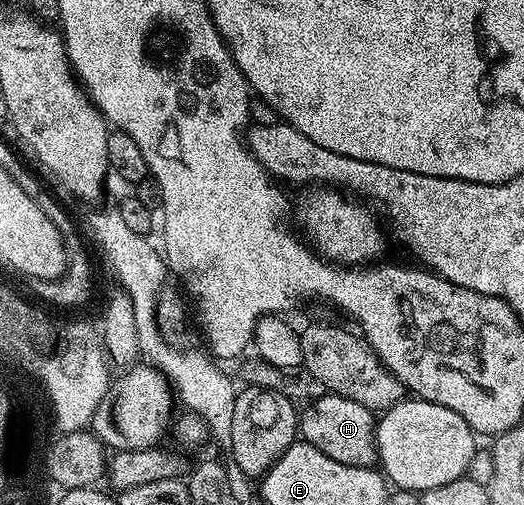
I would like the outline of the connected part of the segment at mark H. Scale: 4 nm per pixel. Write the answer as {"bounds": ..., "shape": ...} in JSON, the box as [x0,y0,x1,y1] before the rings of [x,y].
{"bounds":[300,394,378,468],"shape":[[[327,394],[316,401],[305,404],[300,411],[300,435],[320,453],[340,461],[340,465],[373,468],[378,463],[378,437],[376,415],[348,397]]]}

